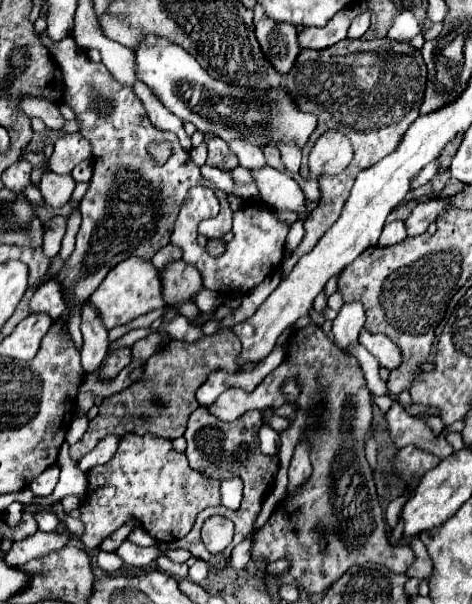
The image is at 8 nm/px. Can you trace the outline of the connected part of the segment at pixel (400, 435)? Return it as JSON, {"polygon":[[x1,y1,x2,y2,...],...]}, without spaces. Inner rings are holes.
{"polygon":[[392,401,392,407,386,413,386,423,388,423,390,439,398,449,412,443,412,445,420,445,422,449,430,449,440,459,448,457,454,451,444,437,434,435,422,419,408,415,398,401]]}

